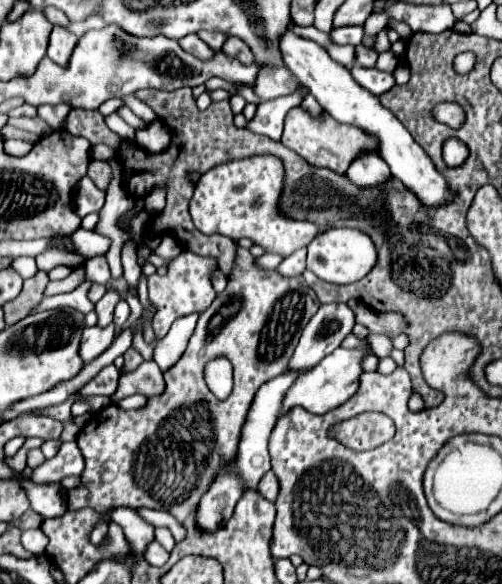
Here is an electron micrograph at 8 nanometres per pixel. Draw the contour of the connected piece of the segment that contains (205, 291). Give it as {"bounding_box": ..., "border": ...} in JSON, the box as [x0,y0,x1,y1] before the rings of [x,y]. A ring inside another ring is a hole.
{"bounding_box":[149,251,215,341],"border":[[[181,251],[171,263],[165,275],[151,275],[149,281],[149,299],[157,307],[157,313],[153,317],[153,329],[155,329],[155,341],[163,339],[173,325],[175,319],[191,315],[191,313],[201,313],[205,311],[211,301],[215,299],[215,289],[211,287],[209,273],[215,265],[215,259],[211,257],[199,257],[191,251]]]}

